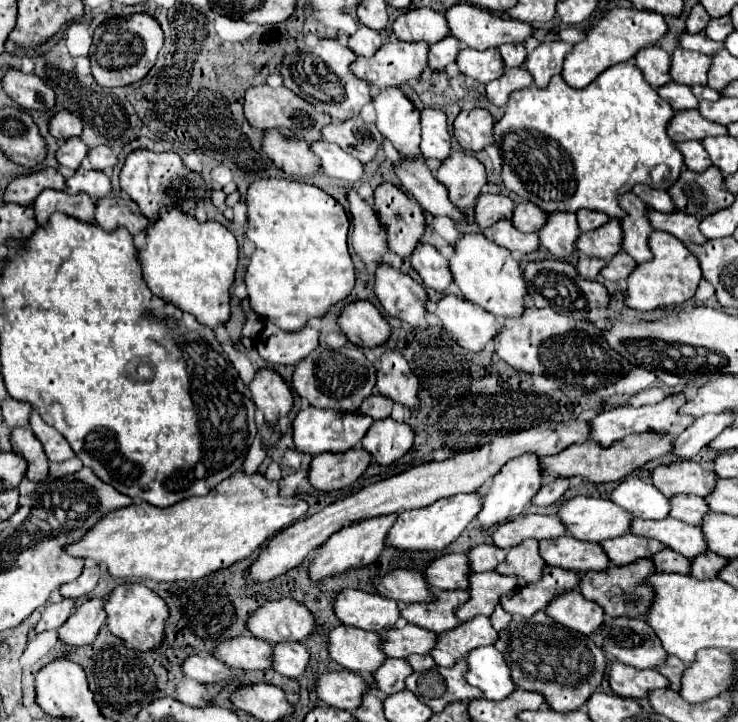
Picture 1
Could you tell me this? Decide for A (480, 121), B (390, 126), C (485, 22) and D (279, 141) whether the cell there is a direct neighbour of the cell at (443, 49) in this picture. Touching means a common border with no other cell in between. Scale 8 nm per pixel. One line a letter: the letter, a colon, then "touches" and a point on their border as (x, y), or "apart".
A: apart
B: apart
C: touches (455, 38)
D: apart

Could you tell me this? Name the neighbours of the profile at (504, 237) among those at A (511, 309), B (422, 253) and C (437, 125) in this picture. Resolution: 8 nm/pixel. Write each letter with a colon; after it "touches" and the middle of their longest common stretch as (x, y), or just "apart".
A: touches (497, 243)
B: apart
C: apart

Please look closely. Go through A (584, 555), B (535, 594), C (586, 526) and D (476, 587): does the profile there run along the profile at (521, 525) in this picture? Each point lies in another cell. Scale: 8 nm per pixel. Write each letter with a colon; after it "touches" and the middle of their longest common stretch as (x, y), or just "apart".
A: touches (552, 538)
B: apart
C: touches (562, 523)
D: apart

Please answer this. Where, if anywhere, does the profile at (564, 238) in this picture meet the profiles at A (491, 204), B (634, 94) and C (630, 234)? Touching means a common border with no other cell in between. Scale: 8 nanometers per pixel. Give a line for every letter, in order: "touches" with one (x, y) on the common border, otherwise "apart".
A: apart
B: touches (561, 211)
C: apart

